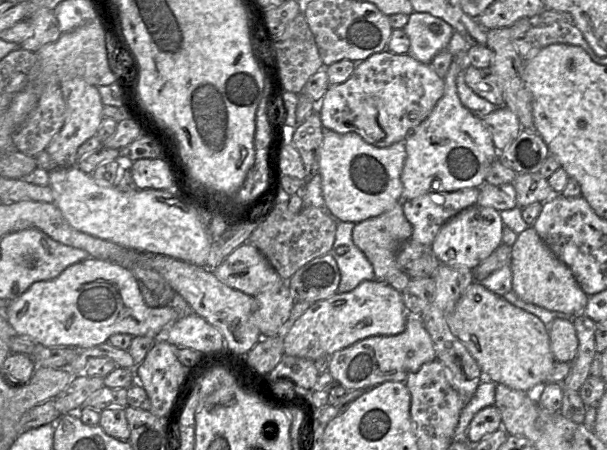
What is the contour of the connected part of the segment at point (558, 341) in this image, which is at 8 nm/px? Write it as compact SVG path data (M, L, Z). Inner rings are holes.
M556 318L547 324L547 330L555 361L571 363L578 351L578 338L573 322Z

